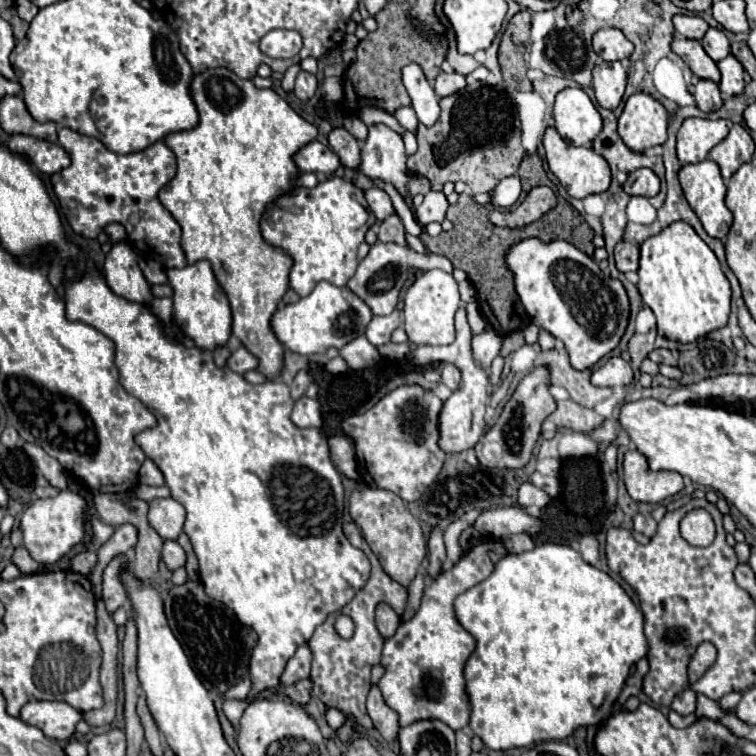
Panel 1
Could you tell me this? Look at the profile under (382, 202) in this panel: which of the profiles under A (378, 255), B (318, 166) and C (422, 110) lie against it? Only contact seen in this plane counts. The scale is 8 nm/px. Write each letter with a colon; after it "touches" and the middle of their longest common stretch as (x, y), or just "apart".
A: apart
B: apart
C: apart

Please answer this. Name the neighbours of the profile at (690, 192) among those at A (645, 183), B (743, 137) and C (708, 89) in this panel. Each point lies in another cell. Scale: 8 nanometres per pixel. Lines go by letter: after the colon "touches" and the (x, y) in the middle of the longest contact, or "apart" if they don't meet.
A: apart
B: touches (719, 169)
C: apart

